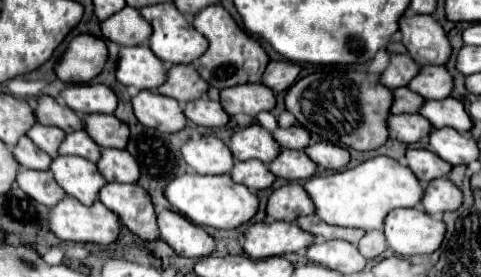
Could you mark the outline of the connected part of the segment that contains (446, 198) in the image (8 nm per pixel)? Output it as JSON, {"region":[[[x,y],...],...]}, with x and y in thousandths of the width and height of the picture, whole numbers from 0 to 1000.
{"region":[[[906,643],[886,664],[881,708],[873,722],[873,744],[894,780],[915,780],[931,758],[948,758],[960,736],[960,693],[931,650],[931,643]]]}

